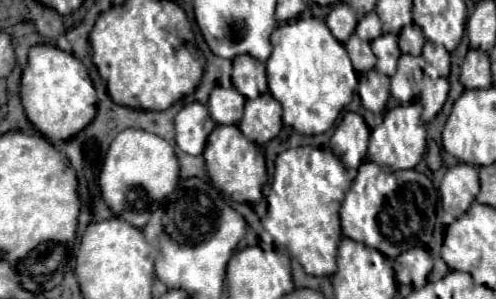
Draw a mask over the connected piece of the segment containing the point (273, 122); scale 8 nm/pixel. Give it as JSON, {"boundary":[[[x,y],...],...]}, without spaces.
{"boundary":[[[264,93],[256,99],[248,99],[244,107],[244,117],[238,127],[250,141],[264,145],[282,129],[280,103],[270,93]]]}

